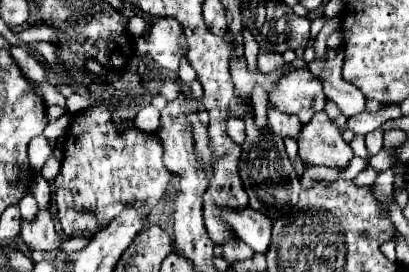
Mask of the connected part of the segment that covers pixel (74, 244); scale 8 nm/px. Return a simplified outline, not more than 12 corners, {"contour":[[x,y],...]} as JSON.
{"contour":[[52,214],[22,218],[20,236],[32,250],[74,252],[92,236],[59,237]]}

